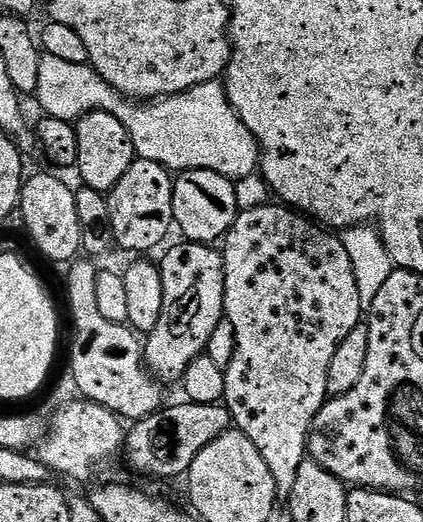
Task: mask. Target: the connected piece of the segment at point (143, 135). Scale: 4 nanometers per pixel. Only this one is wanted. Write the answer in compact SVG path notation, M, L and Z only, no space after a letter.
M42 55L35 99L41 103L45 116L54 116L70 122L80 120L89 112L115 114L115 118L123 122L127 134L131 134L134 153L147 162L159 162L159 166L169 169L174 174L187 170L215 170L215 174L223 174L223 178L236 182L254 175L261 163L261 149L257 139L251 134L251 130L247 130L247 126L243 126L243 122L230 106L224 83L220 79L203 82L174 96L162 96L160 100L134 102L128 99L124 92L116 92L89 64L63 62L54 56Z

